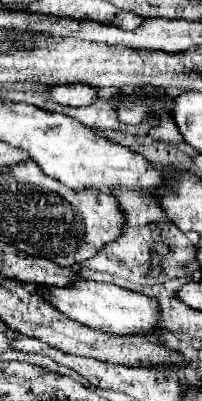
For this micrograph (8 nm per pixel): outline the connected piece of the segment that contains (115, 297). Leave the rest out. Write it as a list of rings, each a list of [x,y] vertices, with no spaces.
[[[79,279],[65,287],[49,287],[49,285],[35,285],[39,297],[43,297],[47,303],[51,303],[57,311],[67,315],[73,321],[85,323],[89,327],[101,327],[101,331],[113,331],[113,335],[139,335],[139,333],[151,333],[153,327],[157,327],[157,303],[153,303],[153,297],[123,289],[113,283],[97,283]]]

